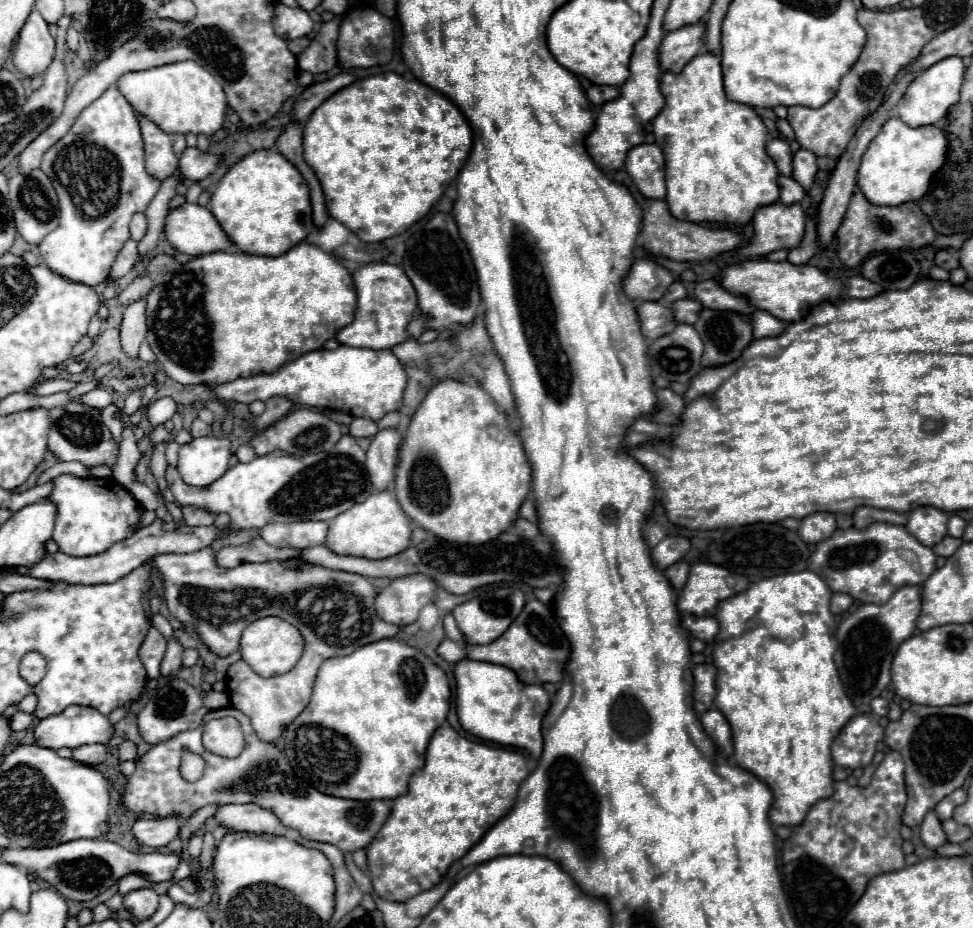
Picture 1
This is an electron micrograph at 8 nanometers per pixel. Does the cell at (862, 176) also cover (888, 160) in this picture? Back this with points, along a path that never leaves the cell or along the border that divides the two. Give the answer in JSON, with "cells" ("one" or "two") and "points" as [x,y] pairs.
{"cells":"one","points":[[875,162]]}

